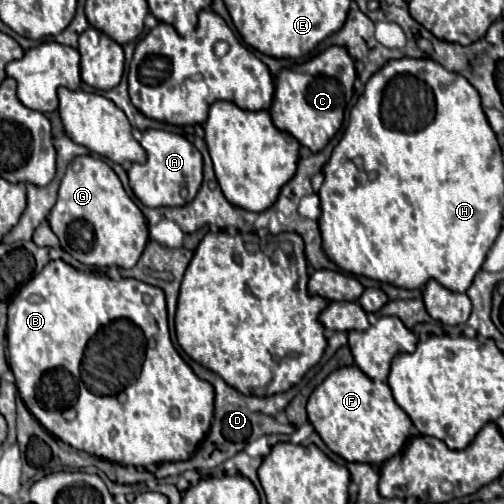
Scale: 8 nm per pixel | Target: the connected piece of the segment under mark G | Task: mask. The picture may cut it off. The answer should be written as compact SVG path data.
M78 156L68 164L48 224L66 252L90 266L132 268L148 242L148 224L140 208L126 194L114 170L96 156Z

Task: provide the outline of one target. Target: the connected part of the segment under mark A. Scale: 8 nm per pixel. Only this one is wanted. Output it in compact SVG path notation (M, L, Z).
M146 130L140 144L146 150L148 160L146 164L132 164L128 168L130 188L134 196L148 208L172 208L192 202L202 184L202 154L198 148L184 136L166 130Z

